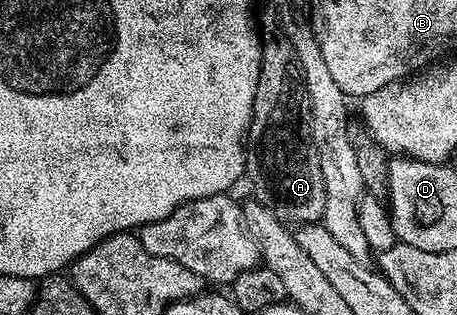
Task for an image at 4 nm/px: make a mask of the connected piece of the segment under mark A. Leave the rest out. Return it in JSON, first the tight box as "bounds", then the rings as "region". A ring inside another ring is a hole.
{"bounds":[244,33,324,225],"region":[[[276,33],[261,40],[262,44],[262,60],[260,61],[260,77],[256,81],[256,97],[254,104],[250,110],[251,117],[248,124],[248,134],[245,136],[244,142],[246,145],[246,175],[250,183],[254,186],[252,191],[253,198],[274,212],[279,219],[290,225],[301,225],[304,223],[317,223],[321,220],[324,213],[324,173],[320,173],[320,157],[318,150],[314,148],[312,141],[312,133],[310,132],[310,105],[306,102],[306,82],[302,79],[302,70],[298,64],[298,54],[296,49],[292,47],[292,41],[283,33]]]}

